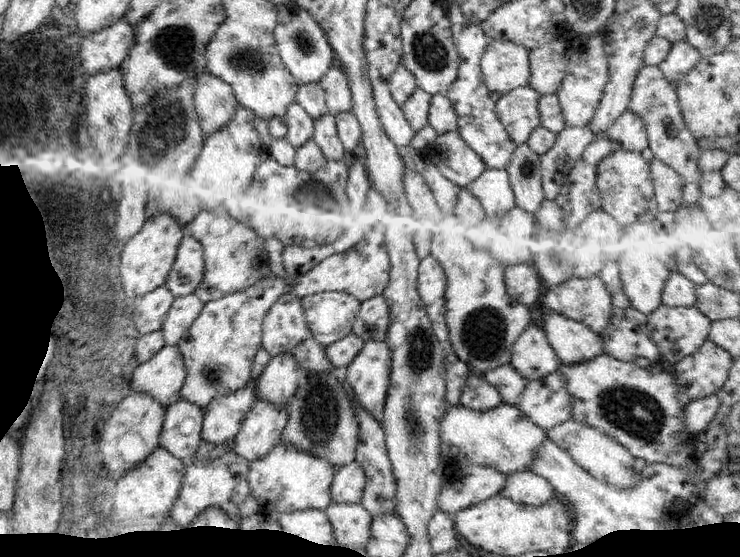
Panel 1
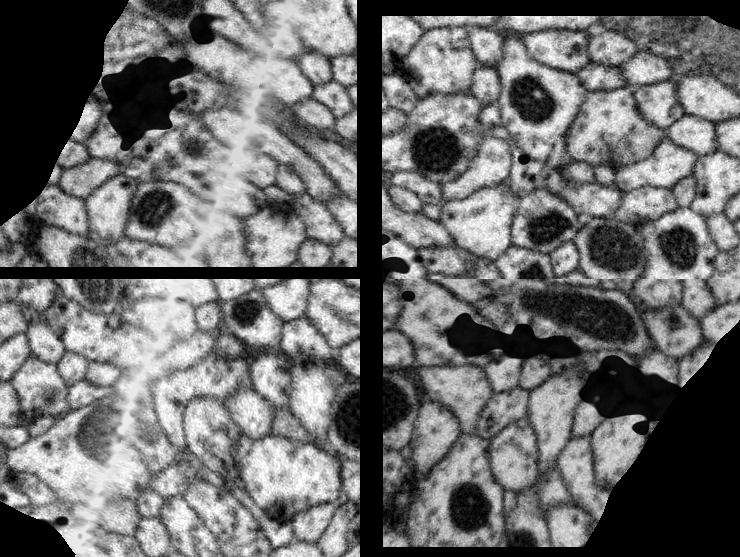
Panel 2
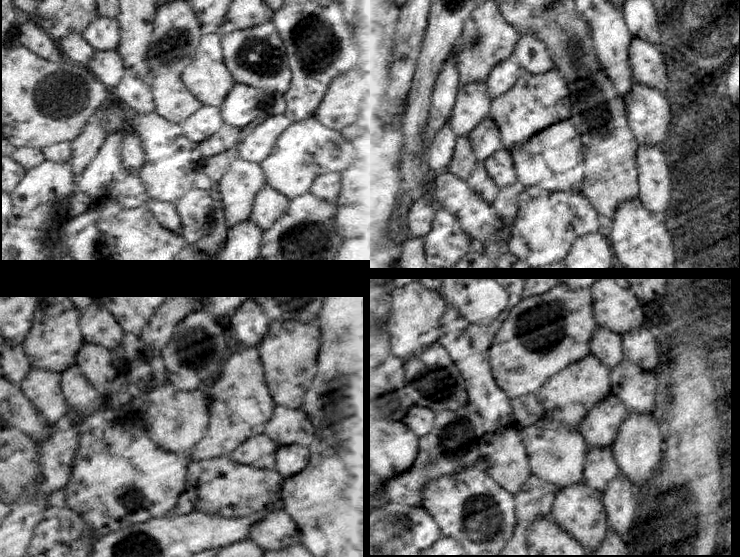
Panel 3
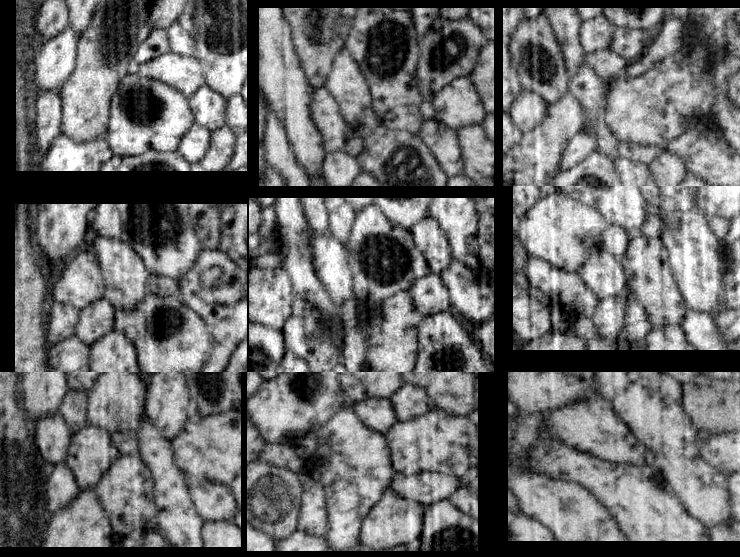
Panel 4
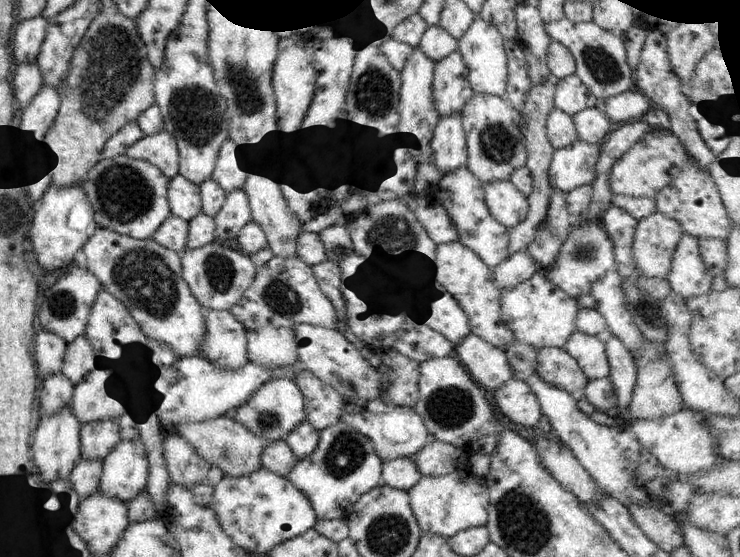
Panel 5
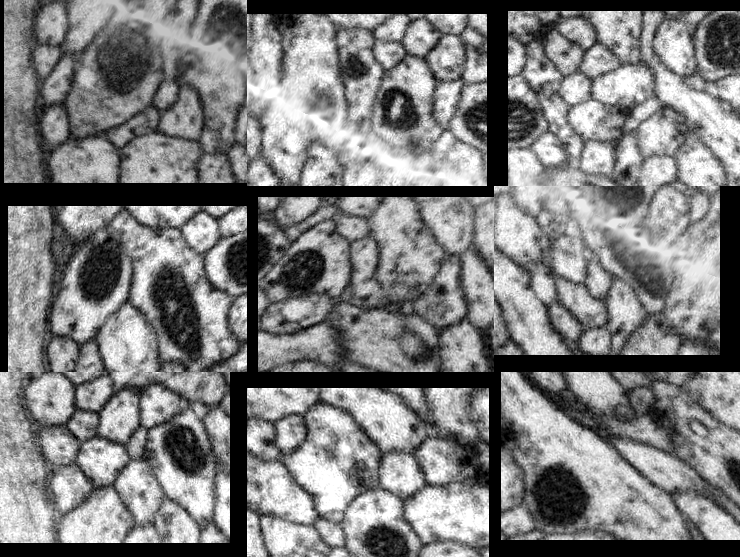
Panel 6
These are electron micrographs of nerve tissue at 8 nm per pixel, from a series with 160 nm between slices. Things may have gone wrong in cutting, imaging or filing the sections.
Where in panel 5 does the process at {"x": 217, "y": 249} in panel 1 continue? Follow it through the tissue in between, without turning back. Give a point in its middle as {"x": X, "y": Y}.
{"x": 193, "y": 390}

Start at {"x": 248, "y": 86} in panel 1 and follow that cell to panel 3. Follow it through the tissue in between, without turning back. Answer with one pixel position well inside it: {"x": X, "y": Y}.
{"x": 535, "y": 102}

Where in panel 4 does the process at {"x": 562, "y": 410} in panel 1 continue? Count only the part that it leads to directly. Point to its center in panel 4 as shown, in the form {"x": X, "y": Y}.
{"x": 410, "y": 403}

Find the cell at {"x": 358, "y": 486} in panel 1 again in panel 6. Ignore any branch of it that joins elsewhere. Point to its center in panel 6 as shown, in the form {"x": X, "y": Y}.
{"x": 297, "y": 550}

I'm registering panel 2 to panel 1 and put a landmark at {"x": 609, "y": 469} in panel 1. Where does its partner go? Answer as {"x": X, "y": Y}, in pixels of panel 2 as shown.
{"x": 520, "y": 489}

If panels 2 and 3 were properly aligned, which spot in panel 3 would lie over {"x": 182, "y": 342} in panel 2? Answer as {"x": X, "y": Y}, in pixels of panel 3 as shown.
{"x": 193, "y": 131}

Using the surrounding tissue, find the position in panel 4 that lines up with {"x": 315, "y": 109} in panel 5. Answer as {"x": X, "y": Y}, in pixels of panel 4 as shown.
{"x": 326, "y": 43}

